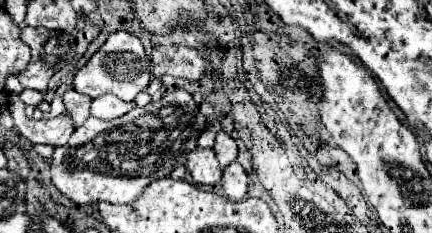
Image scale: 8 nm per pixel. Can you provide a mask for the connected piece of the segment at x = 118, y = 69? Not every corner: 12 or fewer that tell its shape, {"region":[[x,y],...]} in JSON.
{"region":[[115,31],[73,77],[91,99],[129,103],[151,79],[139,37]]}

